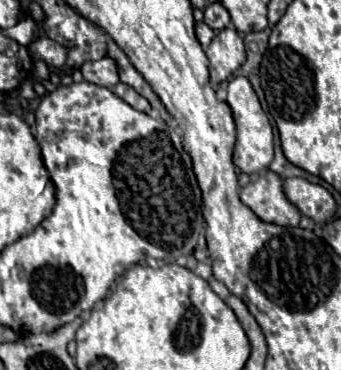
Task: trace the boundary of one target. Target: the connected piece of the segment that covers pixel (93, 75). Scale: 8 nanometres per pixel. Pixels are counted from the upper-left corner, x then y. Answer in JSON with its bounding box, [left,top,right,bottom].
[81,58,119,88]

